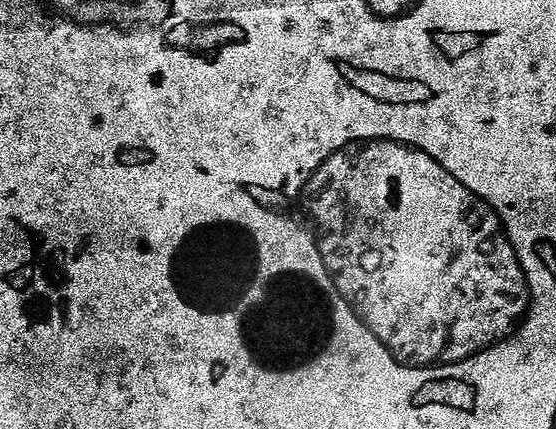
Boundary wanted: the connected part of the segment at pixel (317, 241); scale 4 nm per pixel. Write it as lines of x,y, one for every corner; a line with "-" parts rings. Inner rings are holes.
355,136
355,140
347,140
347,144
339,144
339,148
331,148
331,152
327,152
327,156
323,156
323,160
319,160
319,164
311,168
311,172
307,172
307,180
303,180
303,184
295,188
295,196
287,200
287,208
267,208
267,212
283,212
283,216
287,216
291,224
299,224
299,228
307,232
307,240
311,240
311,248
315,248
315,256
319,256
319,264
323,264
323,276
327,276
327,284
331,284
331,292
335,292
335,300
339,300
339,304
343,304
343,308
351,312
351,320
359,320
359,328
363,328
363,332
367,332
371,340
377,340
379,348
387,352
387,360
391,360
395,368
403,368
403,372
443,372
443,368
453,366
457,362
465,362
470,356
483,352
493,344
500,344
502,340
512,335
531,307
531,291
527,285
525,270
517,258
517,250
511,244
507,233
503,231
503,223
499,221
499,215
491,209
489,202
473,194
473,190
466,188
458,178
453,178
453,174
449,174
449,170
445,170
445,166
441,166
441,162
437,162
436,156
431,156
427,148
419,148
419,144
411,144
411,140
395,140
395,136

